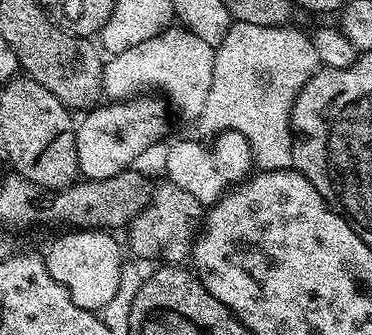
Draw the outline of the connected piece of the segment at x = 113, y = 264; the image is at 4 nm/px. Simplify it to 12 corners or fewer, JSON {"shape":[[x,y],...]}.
{"shape":[[67,230],[45,251],[77,306],[109,306],[125,263],[107,230]]}

